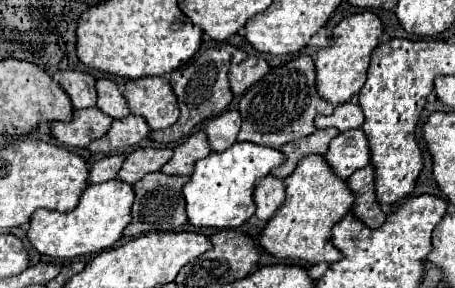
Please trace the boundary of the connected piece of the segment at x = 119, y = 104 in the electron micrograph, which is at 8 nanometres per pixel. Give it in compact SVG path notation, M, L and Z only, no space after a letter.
M98 79L96 81L96 91L98 91L98 109L106 113L112 119L122 119L130 111L126 107L126 101L122 99L122 93L118 91L118 85L110 79Z

